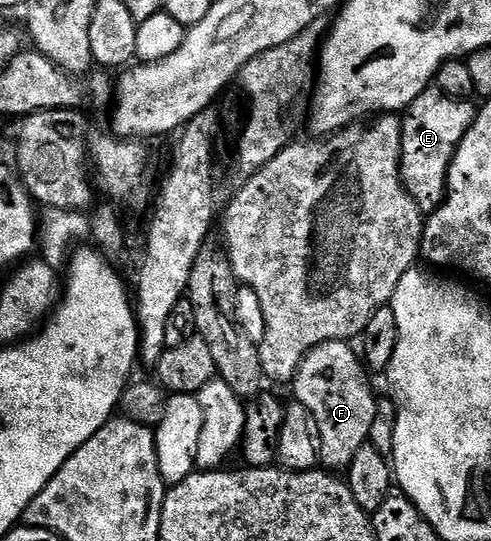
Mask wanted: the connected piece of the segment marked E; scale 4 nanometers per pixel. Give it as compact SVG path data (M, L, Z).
M426 89L422 95L415 97L410 107L406 107L401 119L401 180L415 205L427 217L445 200L445 188L449 182L449 166L455 157L455 149L459 141L471 129L475 114L474 104L470 101L455 101L442 91Z

